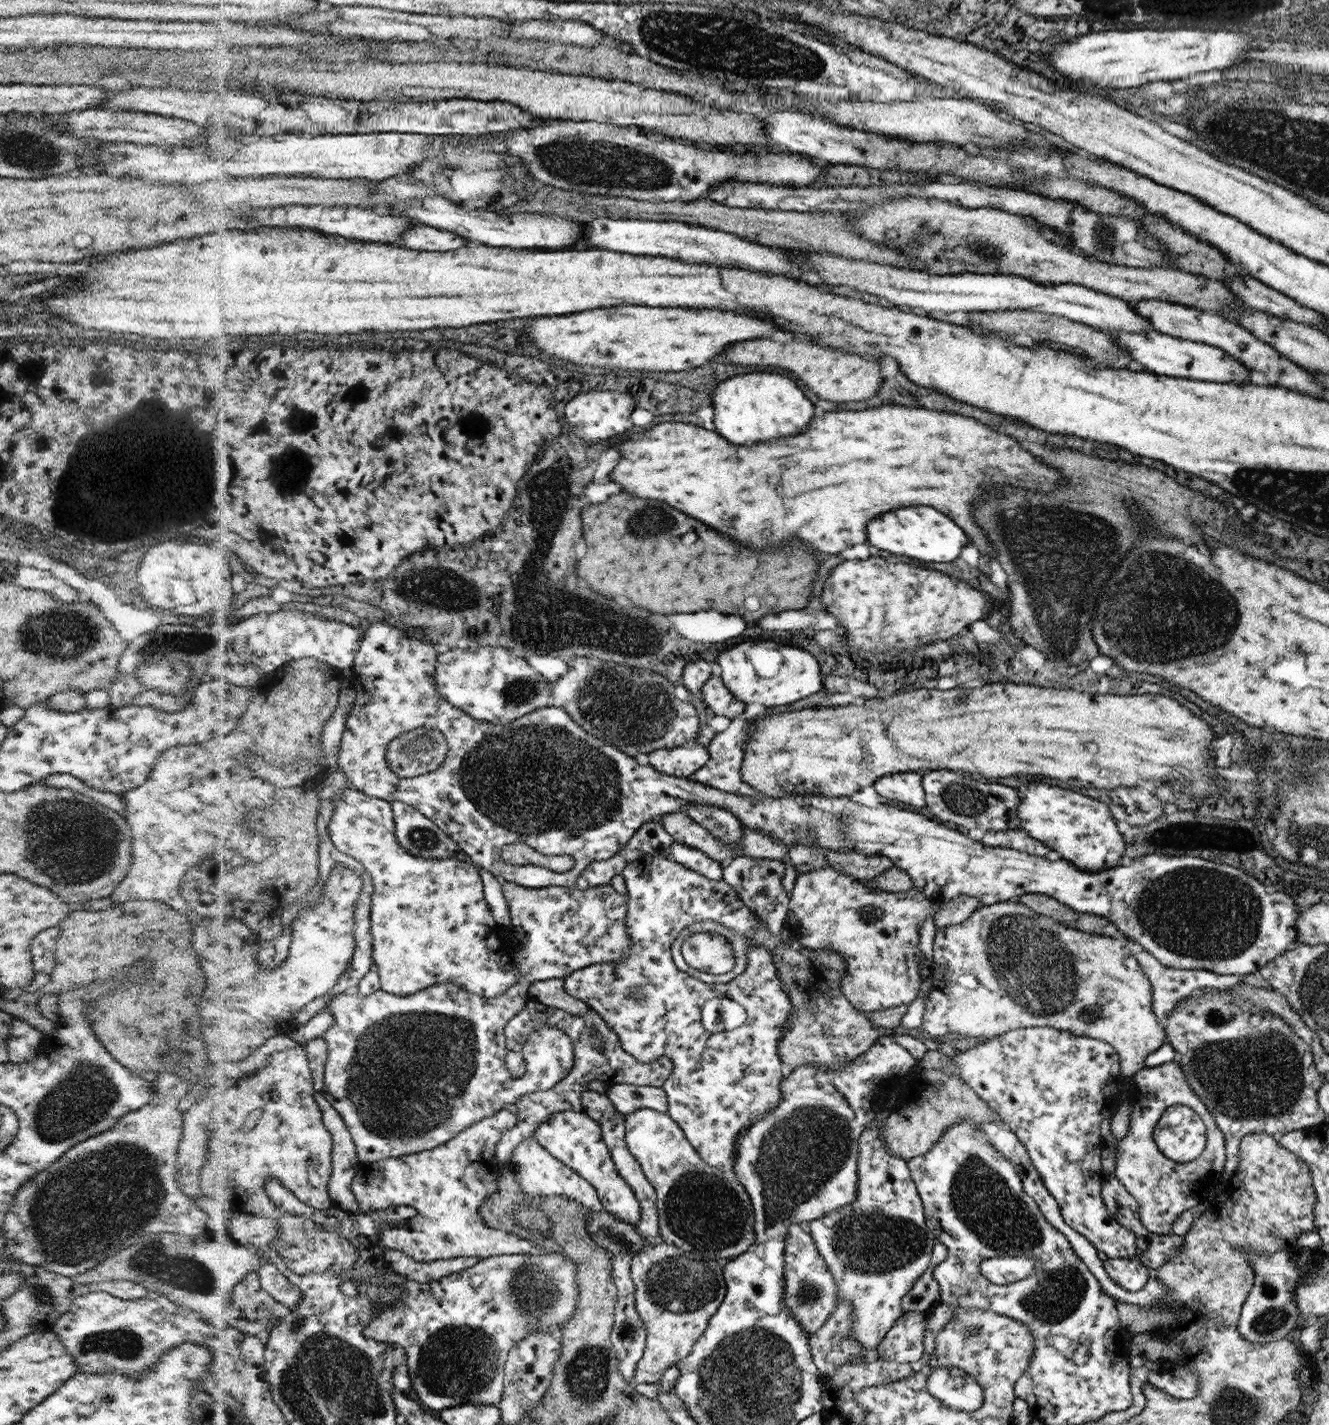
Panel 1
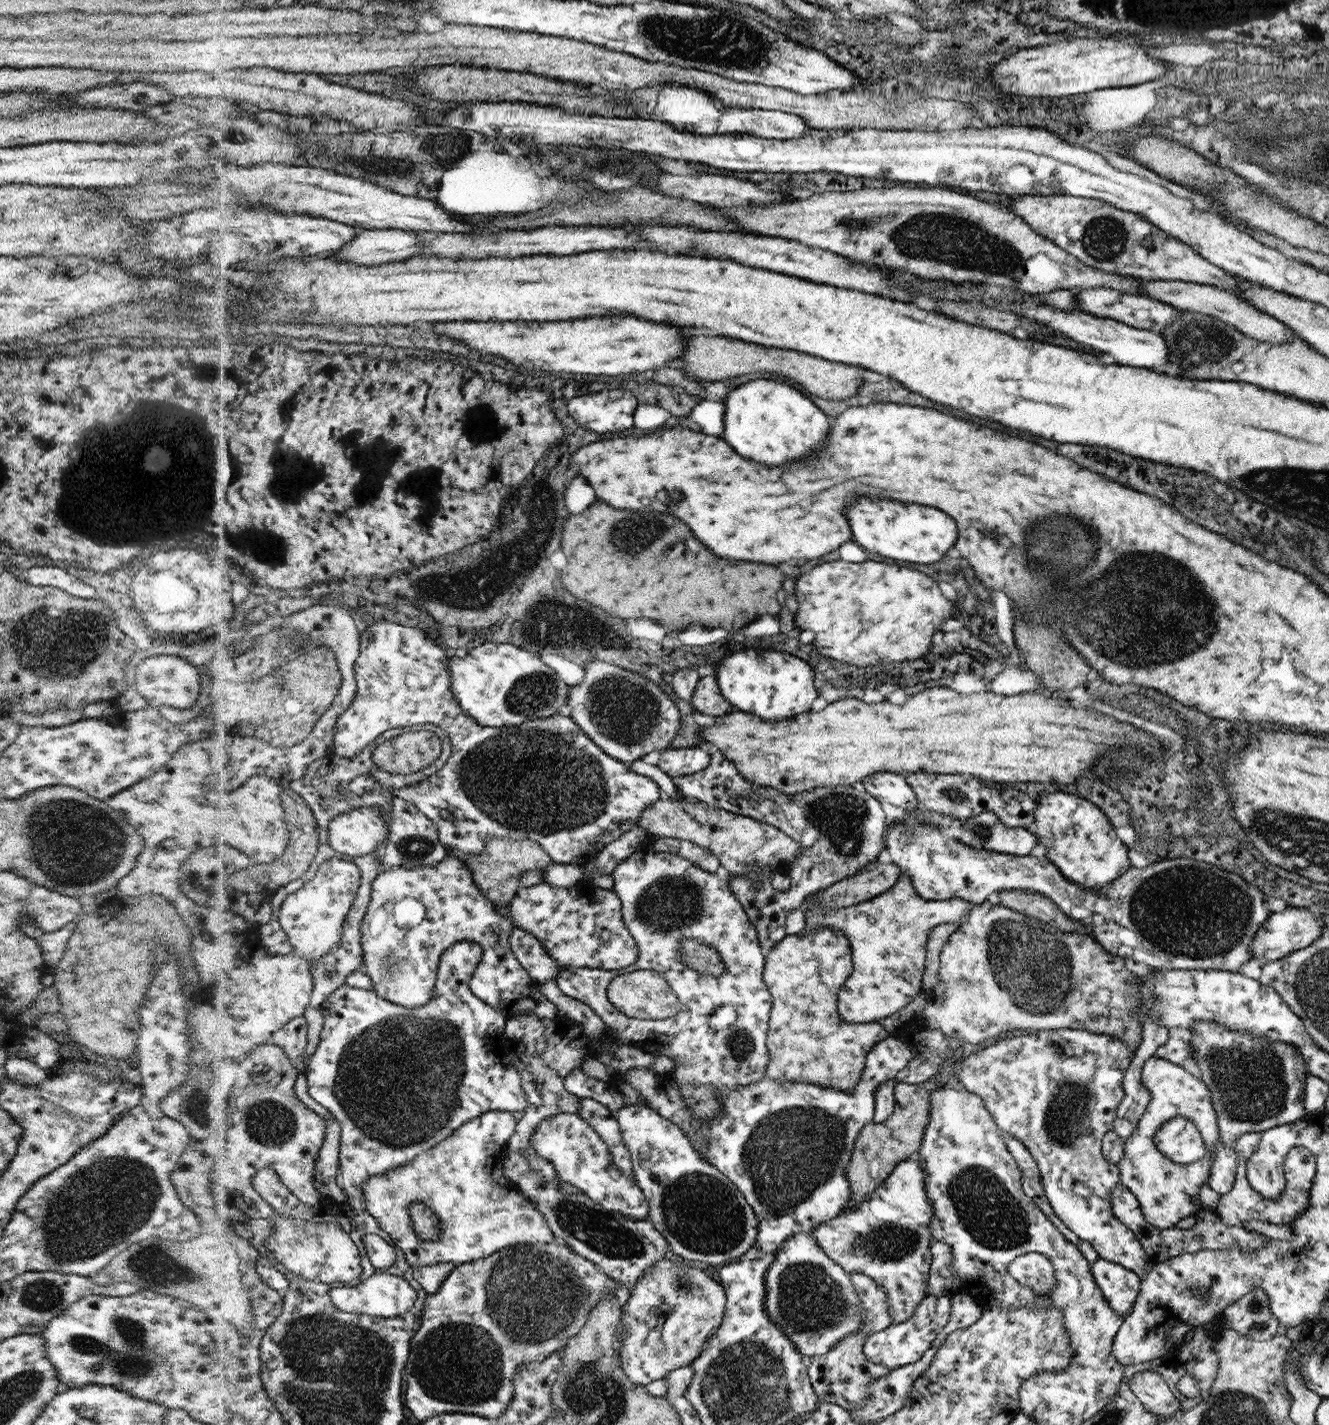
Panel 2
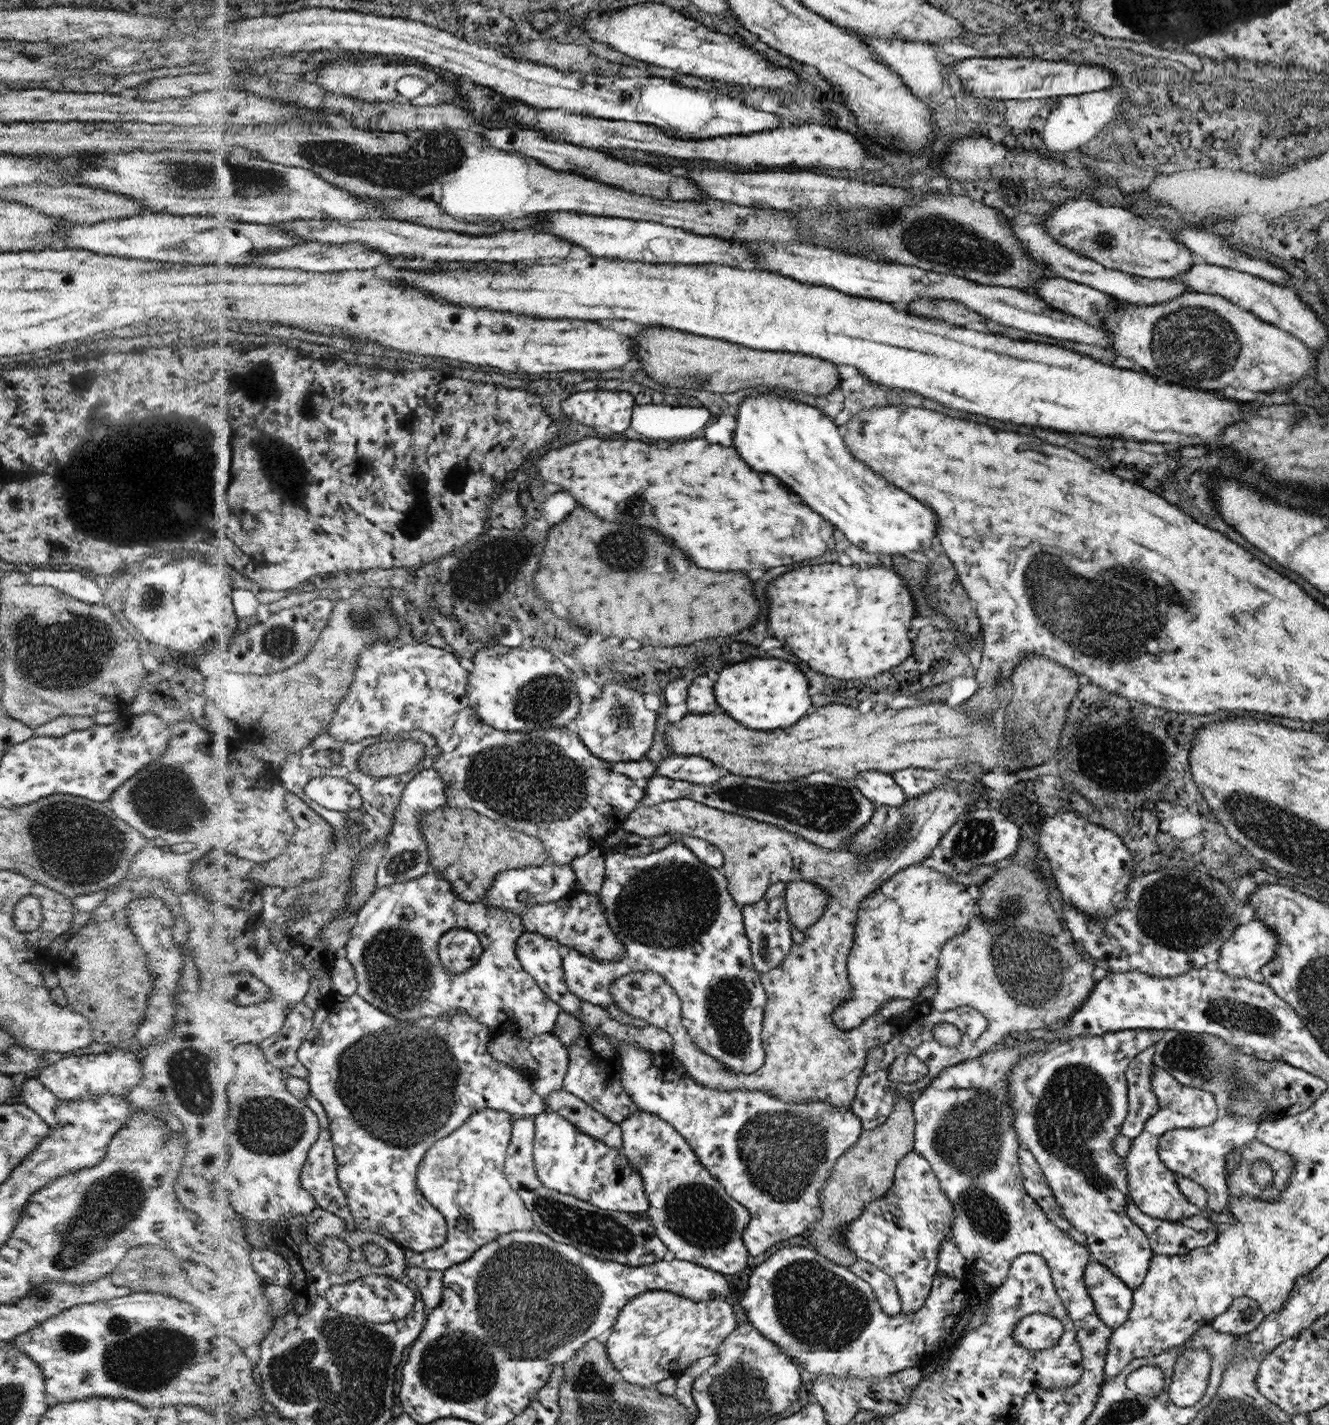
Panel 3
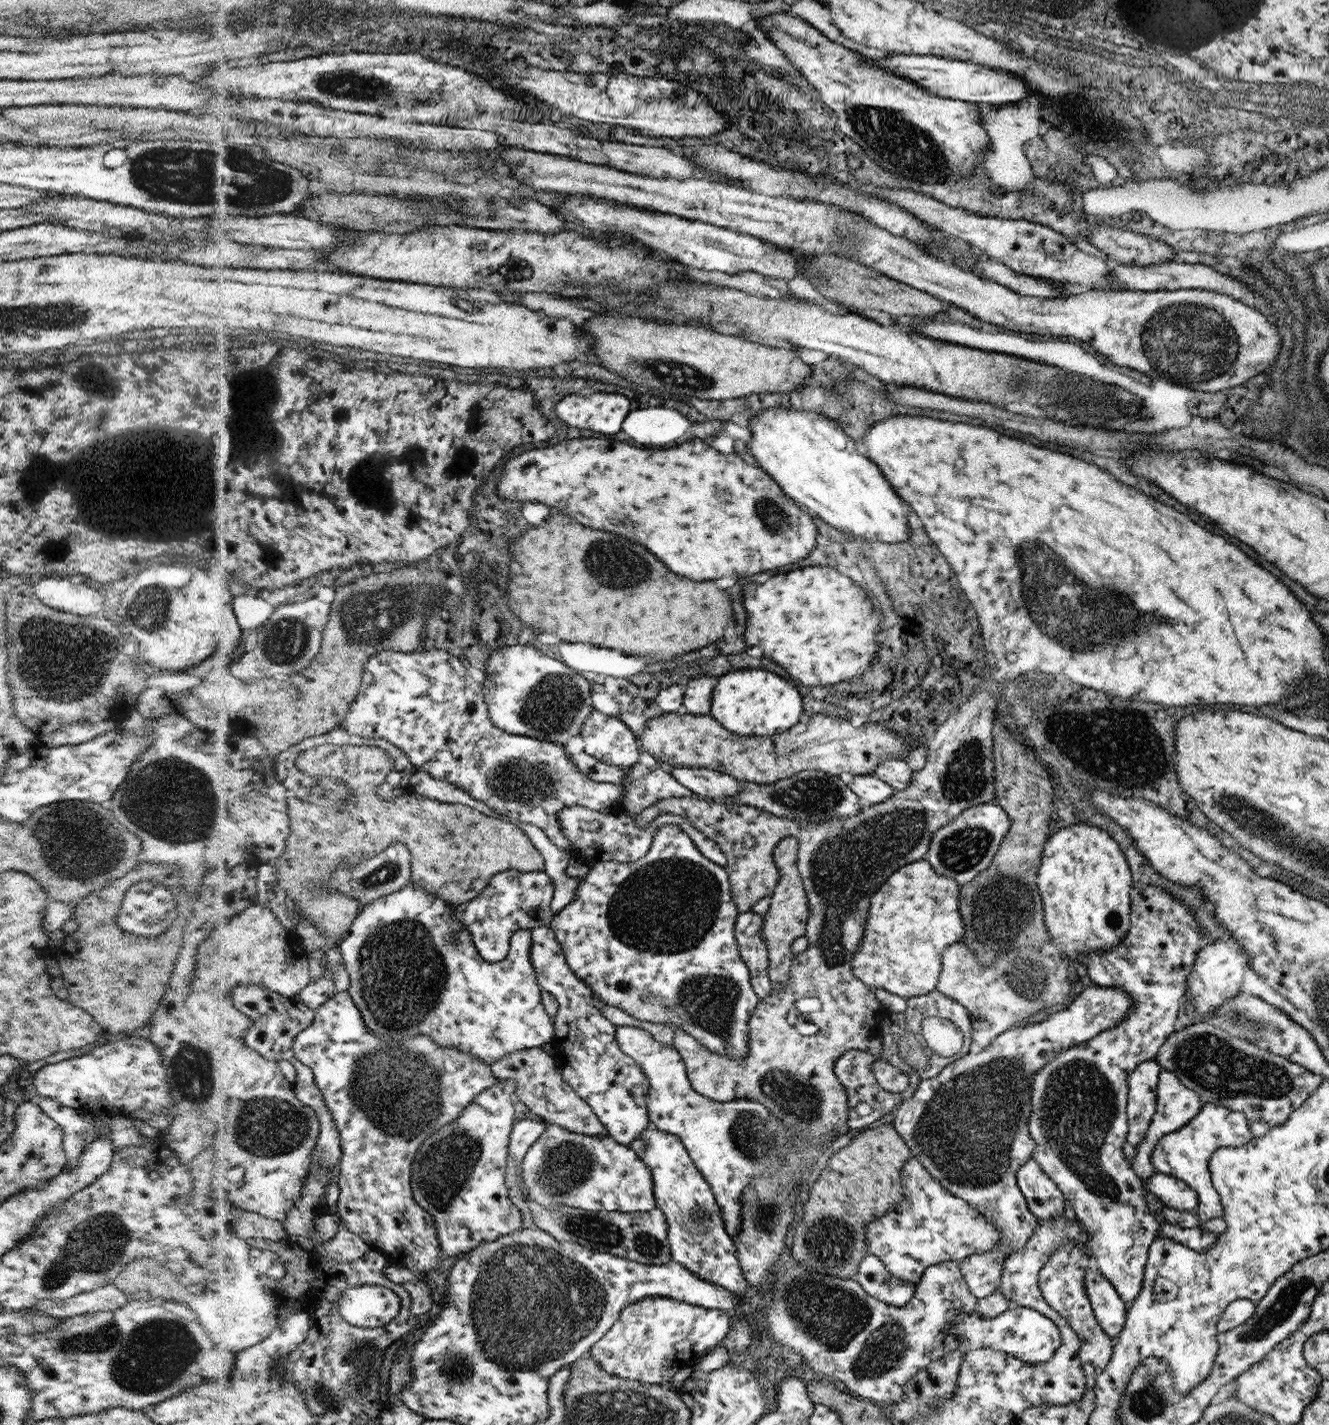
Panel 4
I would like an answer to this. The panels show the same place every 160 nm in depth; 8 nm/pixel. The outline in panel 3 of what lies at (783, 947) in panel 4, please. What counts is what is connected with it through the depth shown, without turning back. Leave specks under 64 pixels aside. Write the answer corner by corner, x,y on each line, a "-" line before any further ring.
788,881
784,888
784,907
790,928
799,932
811,926
826,908
828,894
811,882

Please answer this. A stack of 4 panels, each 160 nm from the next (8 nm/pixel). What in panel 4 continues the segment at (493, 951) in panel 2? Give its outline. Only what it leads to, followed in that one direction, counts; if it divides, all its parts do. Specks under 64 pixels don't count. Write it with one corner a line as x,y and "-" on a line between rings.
410,882
403,890
383,896
368,904
361,909
358,917
354,920
349,933
344,940
340,942
338,949
342,952
347,972
351,979
349,992
358,1004
359,1010
363,1015
367,1028
373,1033
383,1038
385,1042
403,1042
413,1036
426,1034
430,1036
439,1046
448,1046
448,1048
458,1048
463,1052
468,1052
471,1056
478,1058
480,1062
491,1064
504,1056
512,1055
516,1051
530,1049
533,1047
541,1047
550,1041
554,1036
553,1020
545,1012
539,993
541,986
537,983
537,977
534,975
533,965
530,963
530,931
529,929
515,931
510,936
509,954
504,960
497,963
487,963
479,956
477,949
474,947
470,934
463,928
462,922
453,918
452,905
439,898
435,894
427,892
424,888

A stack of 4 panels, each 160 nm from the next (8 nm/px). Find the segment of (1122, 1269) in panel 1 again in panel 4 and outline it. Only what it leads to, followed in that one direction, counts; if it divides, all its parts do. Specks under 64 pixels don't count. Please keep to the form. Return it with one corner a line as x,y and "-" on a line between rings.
1087,1270
1083,1284
1097,1323
1113,1342
1117,1341
1126,1322
1127,1306
1102,1273

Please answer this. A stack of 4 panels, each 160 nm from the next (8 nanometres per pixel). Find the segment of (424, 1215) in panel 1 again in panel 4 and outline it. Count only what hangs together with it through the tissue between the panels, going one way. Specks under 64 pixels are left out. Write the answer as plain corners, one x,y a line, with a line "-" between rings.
504,1080
481,1091
463,1107
459,1119
424,1140
415,1157
414,1196
417,1204
436,1218
442,1246
440,1261
521,1229
520,1213
509,1202
503,1186
507,1136
514,1126
511,1096
515,1085
514,1080

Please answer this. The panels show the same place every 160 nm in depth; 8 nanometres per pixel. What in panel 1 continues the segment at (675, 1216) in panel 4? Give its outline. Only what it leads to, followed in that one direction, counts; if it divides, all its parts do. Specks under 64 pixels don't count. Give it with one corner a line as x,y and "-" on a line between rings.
640,1108
624,1115
624,1141
655,1191
660,1242
681,1248
683,1252
699,1253
715,1261
718,1258
733,1259
754,1243
754,1212
744,1188
733,1176
719,1172
719,1169
711,1168
706,1161
702,1161
678,1123
666,1112

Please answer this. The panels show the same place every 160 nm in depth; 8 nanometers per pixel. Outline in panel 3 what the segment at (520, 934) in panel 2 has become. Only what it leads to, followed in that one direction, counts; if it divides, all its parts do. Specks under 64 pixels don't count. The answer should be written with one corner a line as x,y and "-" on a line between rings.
523,931
518,936
516,943
516,956
518,961
522,962
522,968
525,969
547,997
555,1001
560,1010
566,1012
572,1017
578,1016
580,1012
580,998
570,991
567,984
564,983
564,972
562,970
562,949
555,939
544,937
541,933

